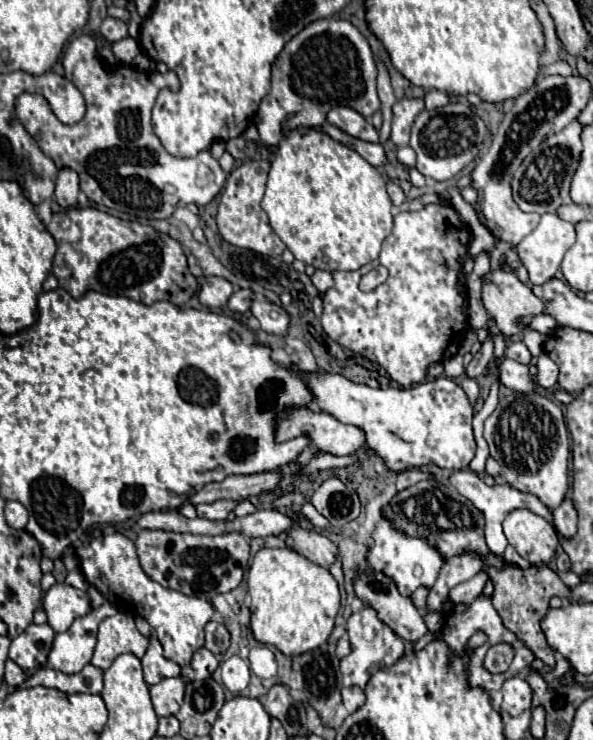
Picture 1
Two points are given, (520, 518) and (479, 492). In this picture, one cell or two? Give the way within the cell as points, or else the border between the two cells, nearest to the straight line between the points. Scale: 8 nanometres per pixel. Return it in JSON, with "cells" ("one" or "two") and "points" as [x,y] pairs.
{"cells":"two","points":[[510,544],[503,531],[502,524],[505,517],[511,511],[525,508],[540,515],[545,521],[552,523]]}

